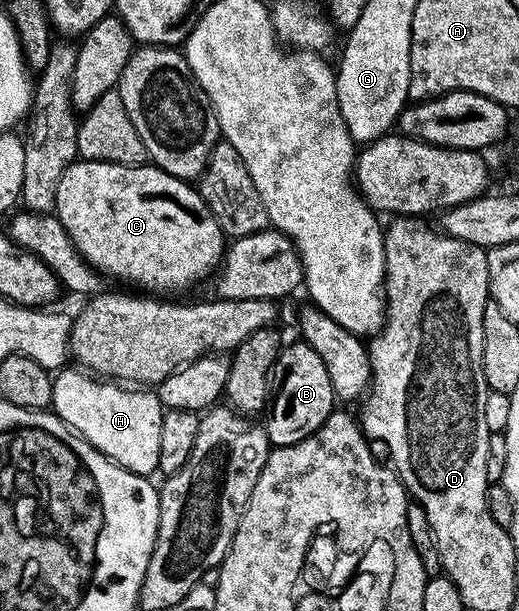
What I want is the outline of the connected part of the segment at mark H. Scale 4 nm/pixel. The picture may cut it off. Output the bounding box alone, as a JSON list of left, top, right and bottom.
[52,367,165,477]

